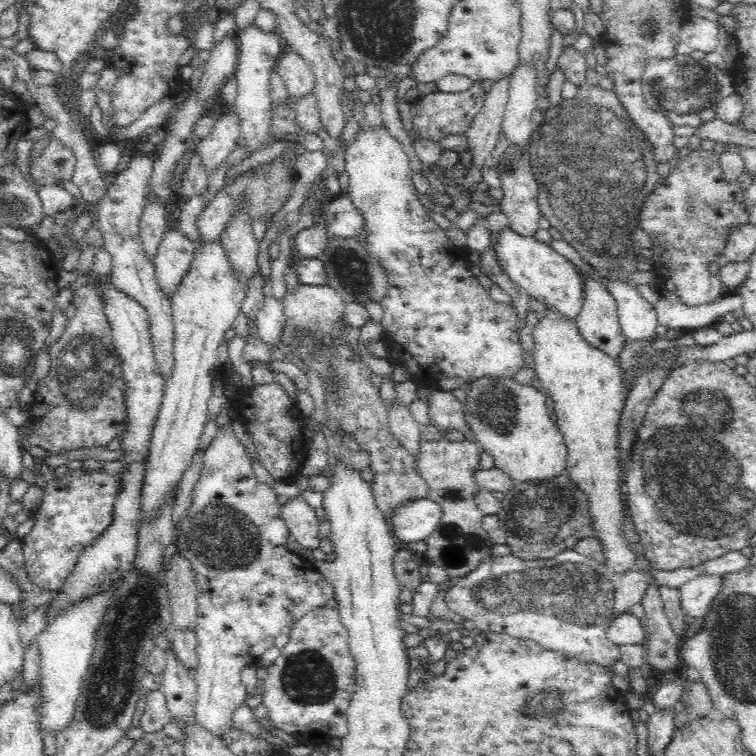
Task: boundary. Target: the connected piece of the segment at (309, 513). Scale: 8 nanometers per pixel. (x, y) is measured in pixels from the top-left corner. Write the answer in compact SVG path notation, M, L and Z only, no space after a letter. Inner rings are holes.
M300 493L282 504L281 520L288 528L290 536L302 548L318 548L320 520L317 519L317 514Z

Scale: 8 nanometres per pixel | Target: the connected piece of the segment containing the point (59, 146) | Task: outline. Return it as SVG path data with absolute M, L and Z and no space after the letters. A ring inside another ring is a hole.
M51 136L46 148L31 160L32 182L38 187L58 180L71 180L75 162L70 147Z

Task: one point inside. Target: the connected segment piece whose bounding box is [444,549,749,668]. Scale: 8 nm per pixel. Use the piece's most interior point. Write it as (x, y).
(565, 603)

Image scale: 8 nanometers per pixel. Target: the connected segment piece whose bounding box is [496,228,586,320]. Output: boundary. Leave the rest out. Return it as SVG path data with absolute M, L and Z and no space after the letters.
M504 228L496 240L496 258L504 274L524 288L530 298L546 305L547 309L557 310L558 315L572 320L576 320L582 312L586 279L574 264L558 254L552 246L530 236L519 236L512 229Z

